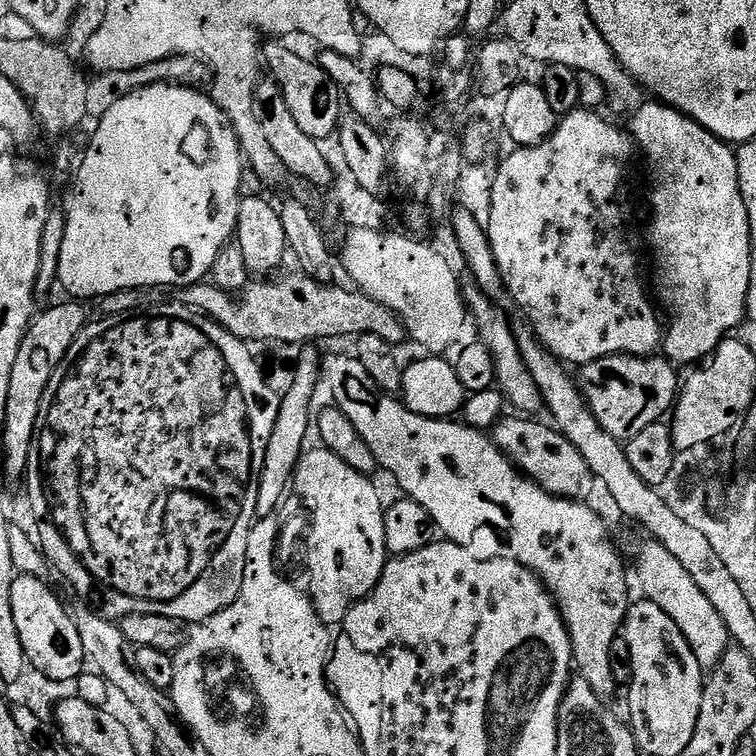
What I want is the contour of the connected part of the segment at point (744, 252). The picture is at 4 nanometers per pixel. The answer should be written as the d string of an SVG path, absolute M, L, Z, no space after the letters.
M644 104L632 116L630 135L635 147L644 155L648 172L652 175L652 193L648 204L652 207L652 221L648 224L648 244L656 255L656 292L659 303L668 307L672 317L666 320L666 335L662 352L677 366L696 366L708 359L720 343L729 339L741 327L748 314L748 291L752 268L752 240L750 218L742 198L738 162L735 151L710 130L694 122L669 104Z

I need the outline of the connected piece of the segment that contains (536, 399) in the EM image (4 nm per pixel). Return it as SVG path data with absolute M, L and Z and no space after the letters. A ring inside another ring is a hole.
M469 286L463 289L464 303L467 311L470 313L470 320L476 323L476 328L480 331L478 336L479 343L486 345L490 354L494 358L496 367L496 384L501 392L504 393L504 399L509 405L512 404L517 413L536 414L542 408L542 399L540 396L540 387L534 382L530 370L526 368L526 362L518 350L516 336L512 332L513 321L508 320L508 316L503 312L502 307L497 306L489 300L483 292L476 286Z

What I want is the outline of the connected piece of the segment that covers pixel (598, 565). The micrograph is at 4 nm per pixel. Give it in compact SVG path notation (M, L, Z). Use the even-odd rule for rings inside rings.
M332 354L326 360L326 382L328 378L328 388L332 391L335 407L340 408L342 414L346 416L354 424L354 428L358 430L358 434L362 436L362 441L366 442L366 446L373 451L377 465L398 478L401 483L401 490L407 499L418 502L418 506L426 506L426 510L430 510L430 518L434 518L437 529L441 533L444 532L449 541L454 544L461 544L463 548L472 548L474 542L472 539L479 534L483 528L493 528L496 532L504 535L504 544L508 547L507 555L513 560L517 560L522 566L526 566L532 572L535 572L541 580L544 581L544 587L552 594L552 599L556 602L556 607L560 610L560 616L564 619L564 624L568 628L568 633L572 639L572 659L574 661L575 671L578 676L590 684L593 690L600 696L611 698L616 692L616 672L612 669L612 647L616 644L616 638L621 635L630 605L630 597L628 598L628 572L624 569L624 560L620 557L620 552L616 549L616 544L612 541L612 536L608 533L608 528L604 525L604 520L592 508L587 508L587 503L579 500L570 500L567 496L555 496L553 492L547 492L543 486L534 483L529 476L524 475L507 456L503 456L500 448L496 445L491 435L485 434L481 429L471 428L470 425L457 422L452 418L437 418L434 416L423 416L422 414L414 414L408 409L408 405L403 399L397 398L395 395L383 392L381 388L373 382L370 374L366 374L366 366L362 366L362 362L353 358L348 354Z

